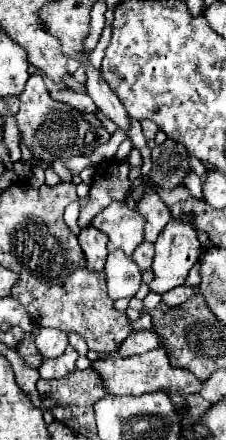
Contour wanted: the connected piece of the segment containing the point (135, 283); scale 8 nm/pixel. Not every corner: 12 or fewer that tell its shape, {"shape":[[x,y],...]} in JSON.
{"shape":[[123,251],[109,253],[111,299],[135,297],[141,271]]}

